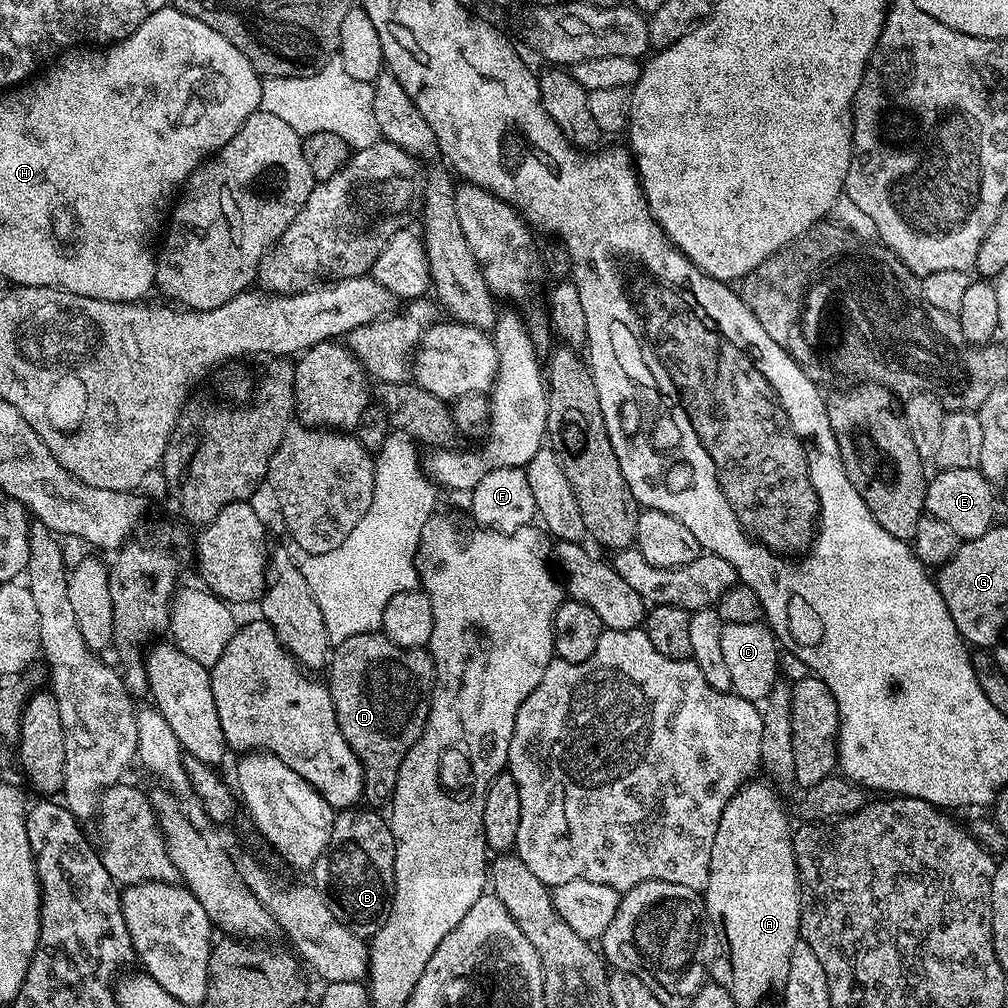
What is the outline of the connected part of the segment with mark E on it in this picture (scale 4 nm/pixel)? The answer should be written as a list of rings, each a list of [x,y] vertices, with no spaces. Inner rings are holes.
[[[940,468],[937,476],[927,481],[928,489],[924,499],[924,511],[927,515],[939,518],[945,526],[954,530],[961,542],[982,538],[992,527],[996,516],[996,496],[992,493],[993,481],[987,480],[975,468]]]

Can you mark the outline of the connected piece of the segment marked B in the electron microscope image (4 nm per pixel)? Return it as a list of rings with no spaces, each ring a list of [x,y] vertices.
[[[340,810],[336,812],[336,821],[330,834],[330,842],[326,850],[316,860],[316,867],[311,869],[311,883],[326,898],[326,906],[330,906],[330,914],[342,922],[354,934],[365,938],[376,935],[376,931],[386,922],[392,905],[392,892],[396,888],[394,882],[394,854],[396,840],[392,837],[392,826],[387,819],[379,816],[379,811],[360,812],[361,810]]]

